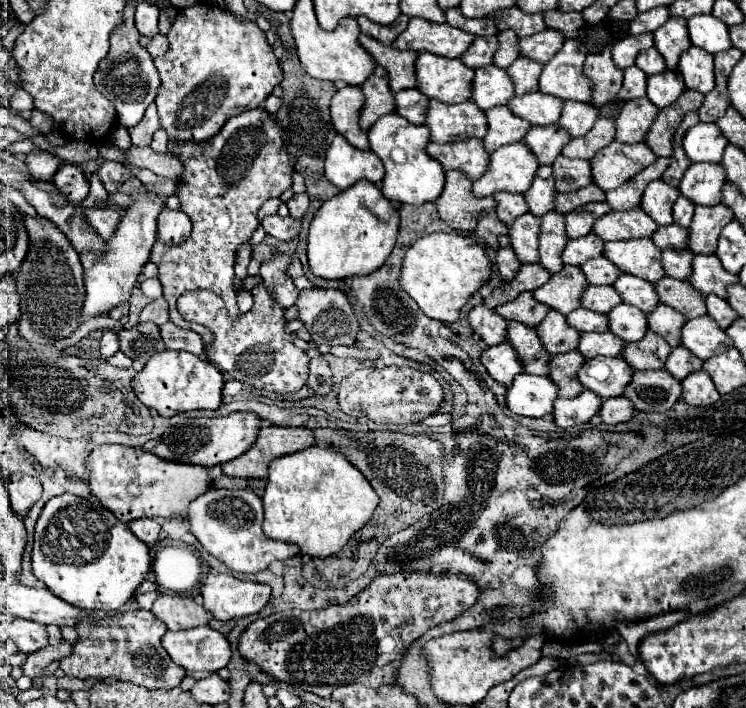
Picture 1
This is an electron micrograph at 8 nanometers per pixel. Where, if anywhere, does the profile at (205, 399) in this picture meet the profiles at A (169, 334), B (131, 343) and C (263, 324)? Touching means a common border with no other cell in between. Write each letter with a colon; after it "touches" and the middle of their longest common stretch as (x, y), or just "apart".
A: touches (183, 351)
B: touches (151, 357)
C: touches (216, 366)

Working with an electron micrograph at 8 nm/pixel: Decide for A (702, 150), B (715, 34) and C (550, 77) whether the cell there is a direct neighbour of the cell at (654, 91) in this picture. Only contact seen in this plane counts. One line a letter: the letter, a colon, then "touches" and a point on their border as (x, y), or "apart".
A: apart
B: apart
C: apart

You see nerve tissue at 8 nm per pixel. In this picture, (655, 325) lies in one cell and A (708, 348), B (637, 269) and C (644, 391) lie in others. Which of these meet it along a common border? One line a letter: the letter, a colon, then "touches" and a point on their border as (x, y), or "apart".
A: touches (681, 332)
B: apart
C: apart

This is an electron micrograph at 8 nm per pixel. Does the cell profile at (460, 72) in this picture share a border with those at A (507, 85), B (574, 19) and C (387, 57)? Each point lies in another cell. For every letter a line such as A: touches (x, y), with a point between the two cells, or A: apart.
A: touches (472, 83)
B: apart
C: touches (415, 70)

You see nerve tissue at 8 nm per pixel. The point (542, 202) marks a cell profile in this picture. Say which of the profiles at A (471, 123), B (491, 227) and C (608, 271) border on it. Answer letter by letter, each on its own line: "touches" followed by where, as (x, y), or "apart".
A: apart
B: apart
C: apart

